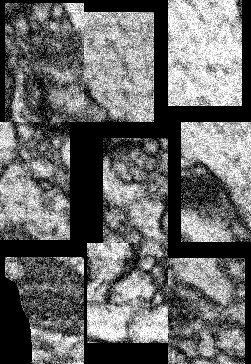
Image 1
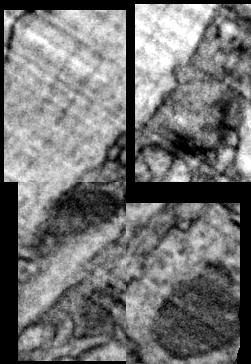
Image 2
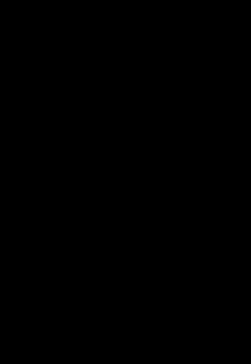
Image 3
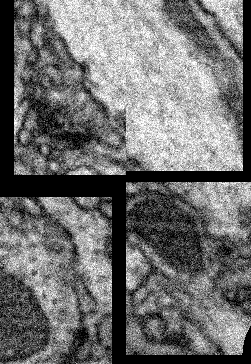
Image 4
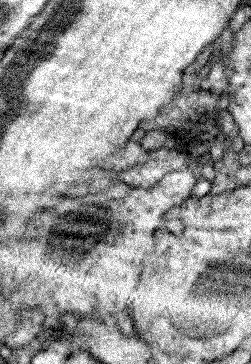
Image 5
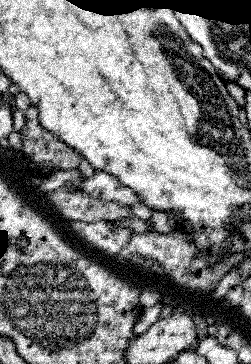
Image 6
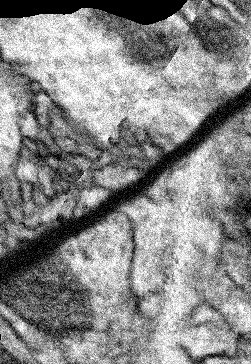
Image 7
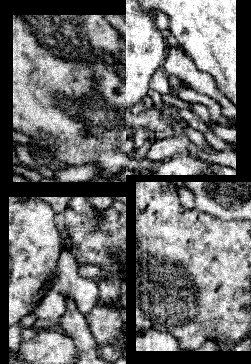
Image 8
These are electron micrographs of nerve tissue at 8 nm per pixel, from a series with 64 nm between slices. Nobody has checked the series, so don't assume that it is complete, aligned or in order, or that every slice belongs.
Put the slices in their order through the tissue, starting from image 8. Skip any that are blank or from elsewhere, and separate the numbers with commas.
8, 7, 6, 5, 4, 2, 1

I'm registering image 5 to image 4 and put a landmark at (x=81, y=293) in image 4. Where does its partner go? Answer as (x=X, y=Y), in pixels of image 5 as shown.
(x=147, y=277)

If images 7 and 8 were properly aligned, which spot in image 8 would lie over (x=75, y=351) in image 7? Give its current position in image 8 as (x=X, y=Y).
(x=185, y=345)

